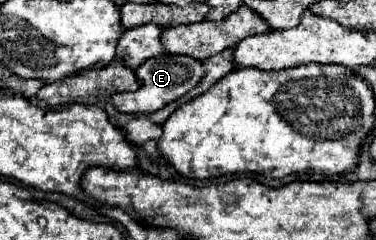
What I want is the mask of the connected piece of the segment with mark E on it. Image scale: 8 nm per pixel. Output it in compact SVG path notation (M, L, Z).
M159 54L155 58L145 60L137 70L137 82L139 88L135 92L117 92L111 94L111 104L125 114L151 114L159 108L163 108L165 104L181 98L183 94L187 94L191 88L195 88L201 78L203 78L203 66L199 60L189 58L189 56L175 56L175 54Z

